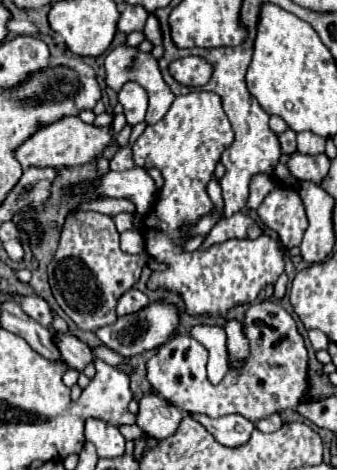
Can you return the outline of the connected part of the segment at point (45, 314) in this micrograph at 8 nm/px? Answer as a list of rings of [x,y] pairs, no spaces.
[[[25,296],[21,300],[21,310],[41,326],[51,328],[51,308],[41,296]]]

